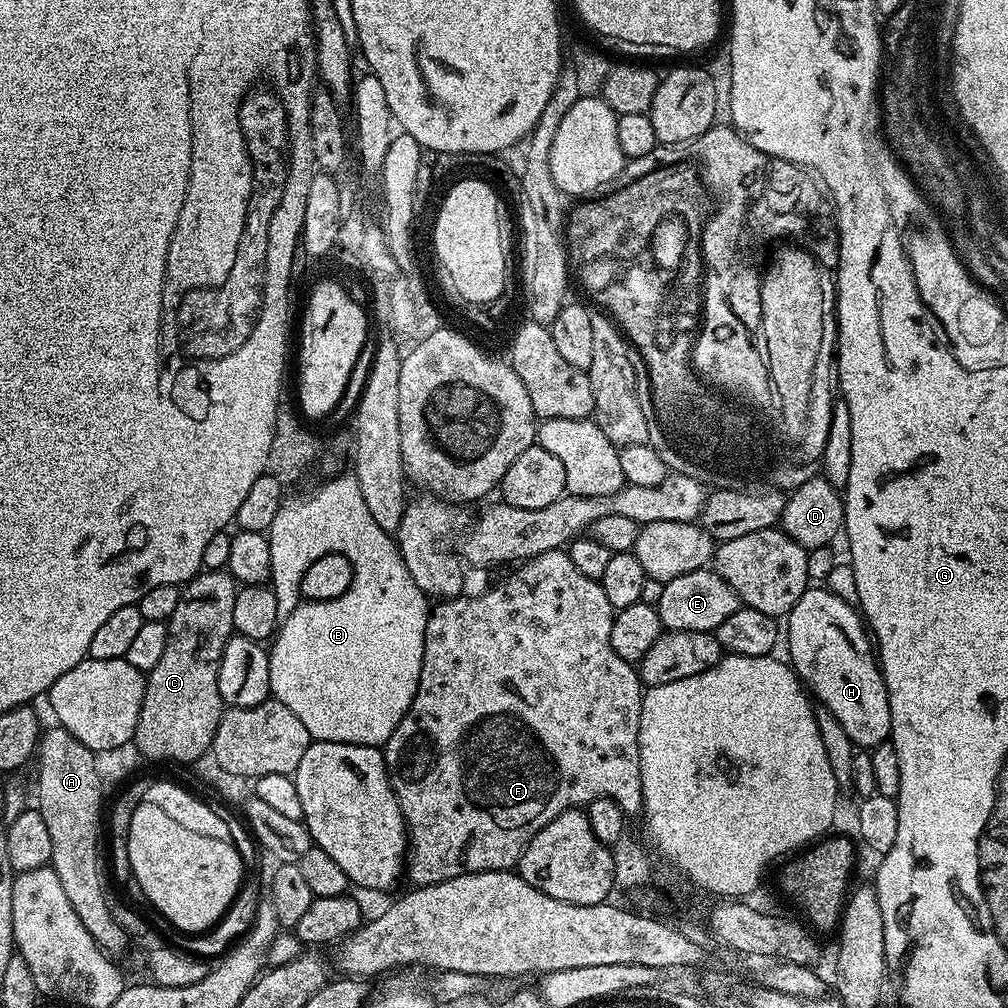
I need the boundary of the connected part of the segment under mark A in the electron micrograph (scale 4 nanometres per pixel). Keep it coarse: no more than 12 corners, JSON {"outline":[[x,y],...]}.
{"outline":[[59,726],[38,745],[50,866],[97,945],[117,956],[100,869],[96,753]]}

